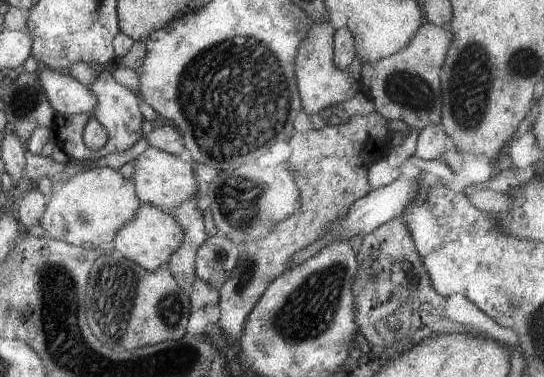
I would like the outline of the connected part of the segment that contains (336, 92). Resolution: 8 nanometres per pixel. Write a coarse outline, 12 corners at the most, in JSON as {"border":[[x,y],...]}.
{"border":[[329,20],[309,25],[294,58],[301,110],[362,92],[332,61]]}

